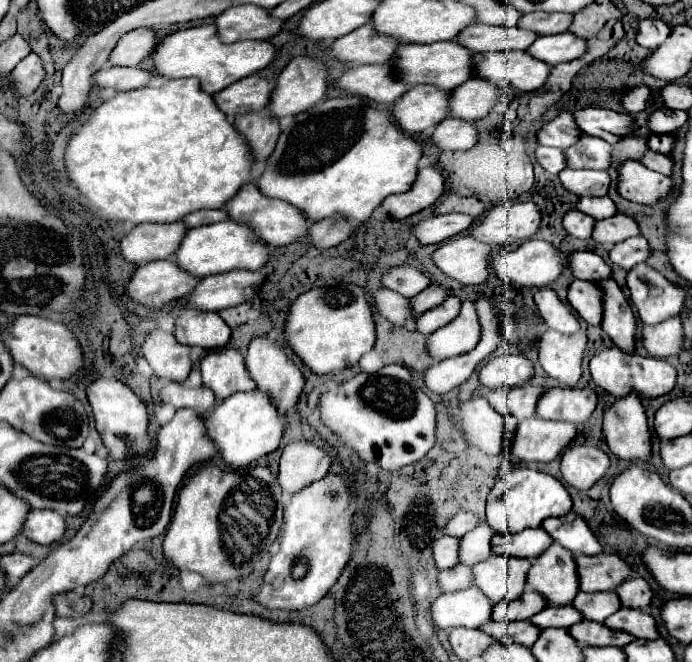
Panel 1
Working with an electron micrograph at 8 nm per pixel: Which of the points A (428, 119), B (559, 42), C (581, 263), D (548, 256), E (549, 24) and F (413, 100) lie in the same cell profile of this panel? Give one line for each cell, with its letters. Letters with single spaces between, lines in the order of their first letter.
A F
B
C
D
E

